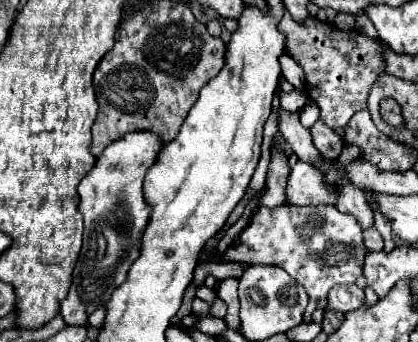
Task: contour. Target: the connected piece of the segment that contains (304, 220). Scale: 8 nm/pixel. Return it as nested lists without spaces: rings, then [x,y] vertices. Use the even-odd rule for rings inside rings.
[[[286,204],[284,208],[260,208],[254,216],[250,226],[240,234],[240,244],[228,248],[220,262],[248,262],[248,264],[274,264],[274,266],[282,266],[296,282],[300,282],[310,298],[306,314],[304,314],[304,322],[308,324],[310,314],[316,310],[318,302],[322,298],[326,298],[328,290],[336,284],[354,284],[360,276],[362,276],[362,264],[366,258],[368,250],[364,248],[364,240],[362,240],[362,228],[356,222],[354,216],[336,212],[336,208],[328,206],[328,204],[320,204],[320,206],[290,206]]]

